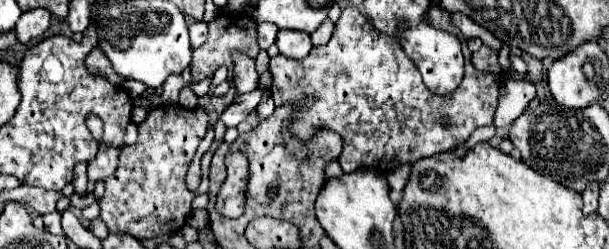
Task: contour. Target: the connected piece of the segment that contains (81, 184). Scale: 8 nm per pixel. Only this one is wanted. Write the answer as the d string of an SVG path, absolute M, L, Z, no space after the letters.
M79 163L77 167L75 167L75 173L73 173L73 187L75 187L75 193L79 193L79 195L87 195L87 165L83 163Z

